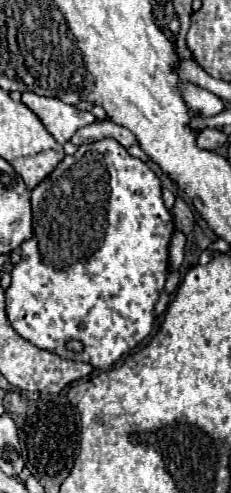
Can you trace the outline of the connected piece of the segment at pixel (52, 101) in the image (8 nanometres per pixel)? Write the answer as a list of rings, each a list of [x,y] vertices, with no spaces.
[[[22,92],[22,102],[40,118],[46,130],[60,144],[66,144],[78,128],[98,122],[98,118],[92,116],[90,112],[80,112],[76,106],[64,104],[58,98],[46,98],[34,92]]]

